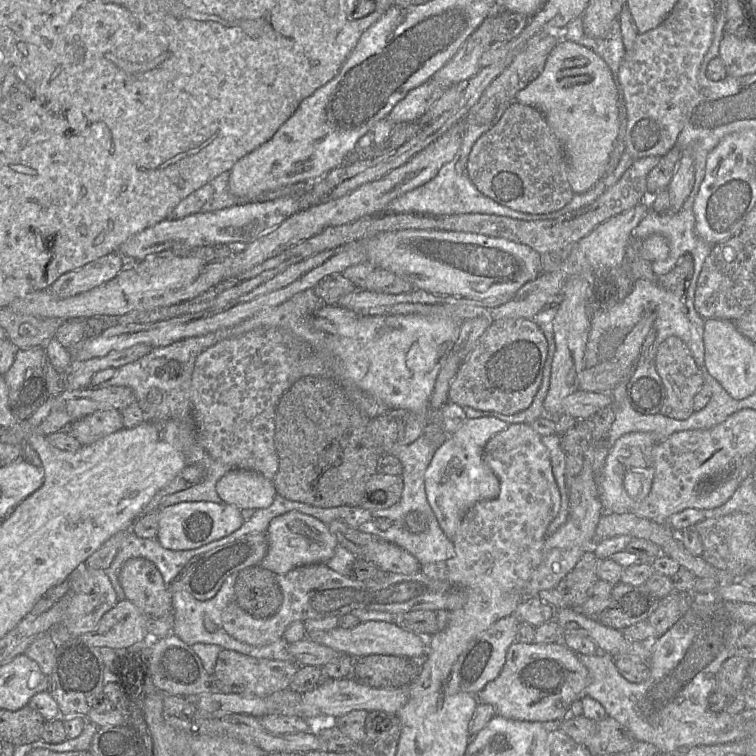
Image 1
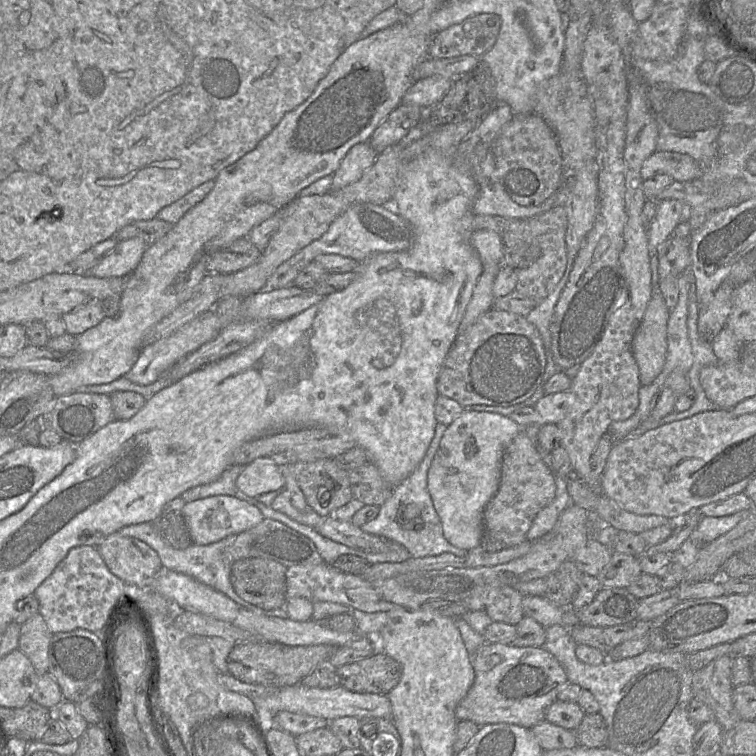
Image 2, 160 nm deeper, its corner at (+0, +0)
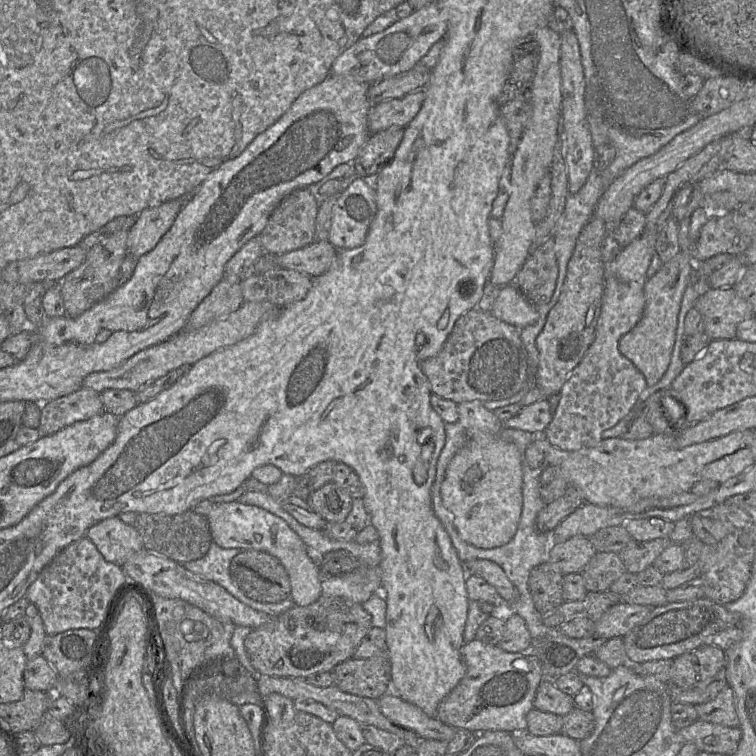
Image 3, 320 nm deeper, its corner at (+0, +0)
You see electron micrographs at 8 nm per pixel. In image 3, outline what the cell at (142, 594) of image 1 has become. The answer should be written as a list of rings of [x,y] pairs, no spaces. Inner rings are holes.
[[[118,516],[96,523],[84,537],[94,543],[107,562],[121,567],[131,557],[145,550],[139,532],[134,526],[123,523]]]

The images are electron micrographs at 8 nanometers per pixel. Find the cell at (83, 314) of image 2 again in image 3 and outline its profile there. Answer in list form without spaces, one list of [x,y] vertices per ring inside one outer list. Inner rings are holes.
[[[117,231],[104,241],[94,245],[88,250],[84,262],[59,282],[66,310],[65,315],[71,318],[78,317],[93,305],[105,299],[118,287],[120,266],[127,255],[128,231]]]

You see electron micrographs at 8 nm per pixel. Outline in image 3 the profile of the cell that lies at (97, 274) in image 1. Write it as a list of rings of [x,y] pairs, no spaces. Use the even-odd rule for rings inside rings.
[[[171,200],[142,210],[128,231],[127,253],[139,258],[151,251],[171,228],[183,207],[182,200]]]

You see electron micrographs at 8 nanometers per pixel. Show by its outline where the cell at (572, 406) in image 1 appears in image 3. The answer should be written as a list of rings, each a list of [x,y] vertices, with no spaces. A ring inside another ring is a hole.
[[[547,398],[524,406],[520,413],[504,423],[504,428],[523,430],[536,435],[542,435],[552,421],[554,414],[550,410]]]

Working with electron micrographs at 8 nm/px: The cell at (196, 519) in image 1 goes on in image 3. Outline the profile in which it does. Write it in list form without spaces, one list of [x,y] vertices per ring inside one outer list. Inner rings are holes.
[[[239,501],[218,503],[208,514],[212,540],[222,548],[258,550],[276,557],[290,579],[290,596],[296,606],[307,606],[321,596],[322,575],[317,563],[310,557],[307,545],[285,520],[271,512]]]

